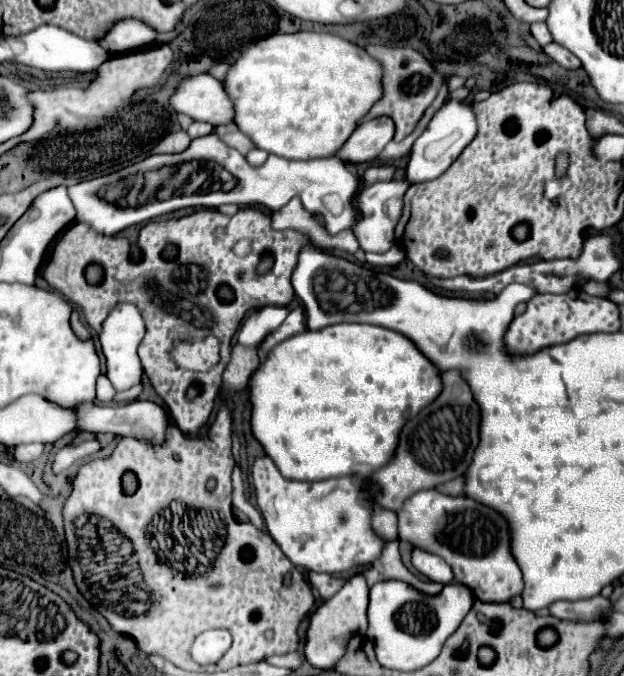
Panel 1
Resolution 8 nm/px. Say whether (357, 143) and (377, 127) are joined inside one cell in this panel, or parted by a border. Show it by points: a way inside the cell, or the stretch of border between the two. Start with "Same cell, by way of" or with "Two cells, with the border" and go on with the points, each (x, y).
Same cell, by way of (366, 132)

